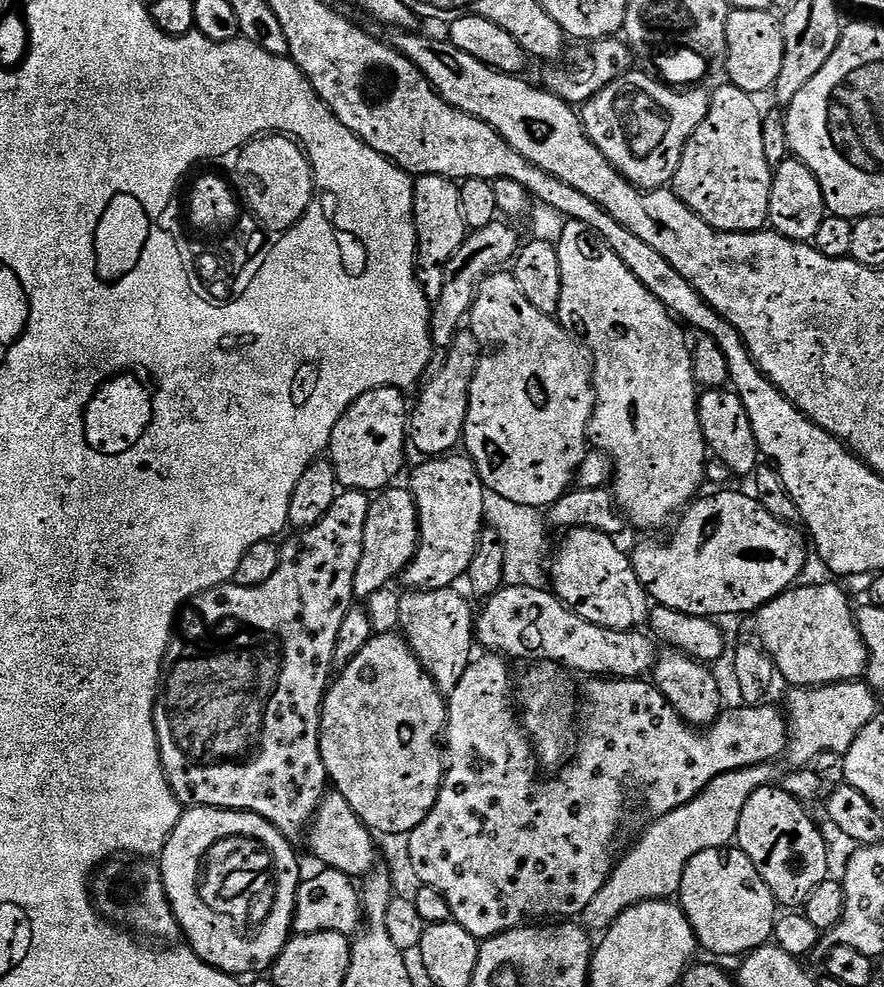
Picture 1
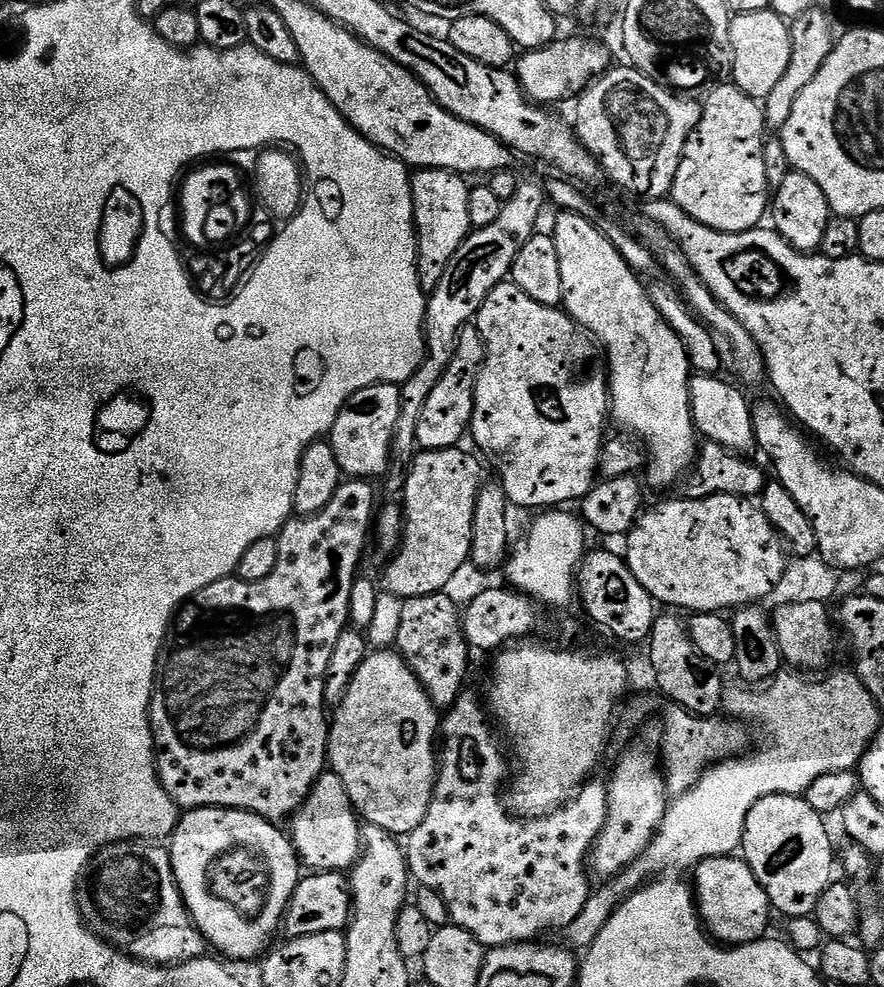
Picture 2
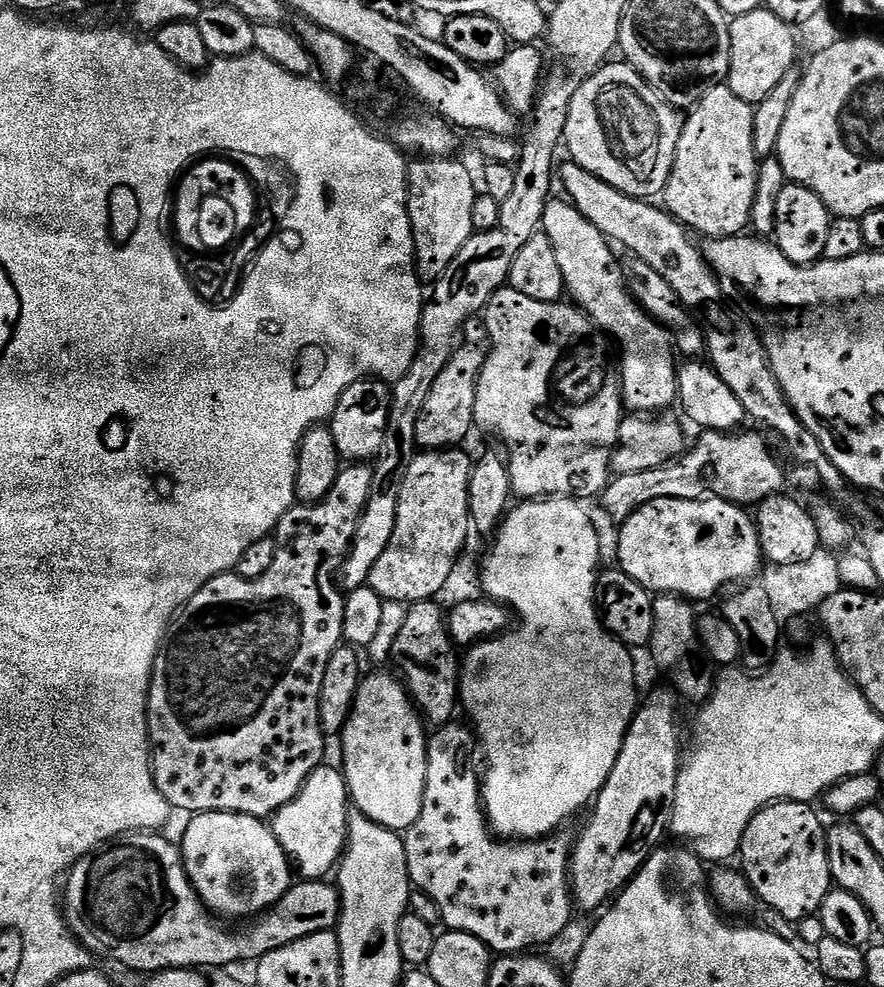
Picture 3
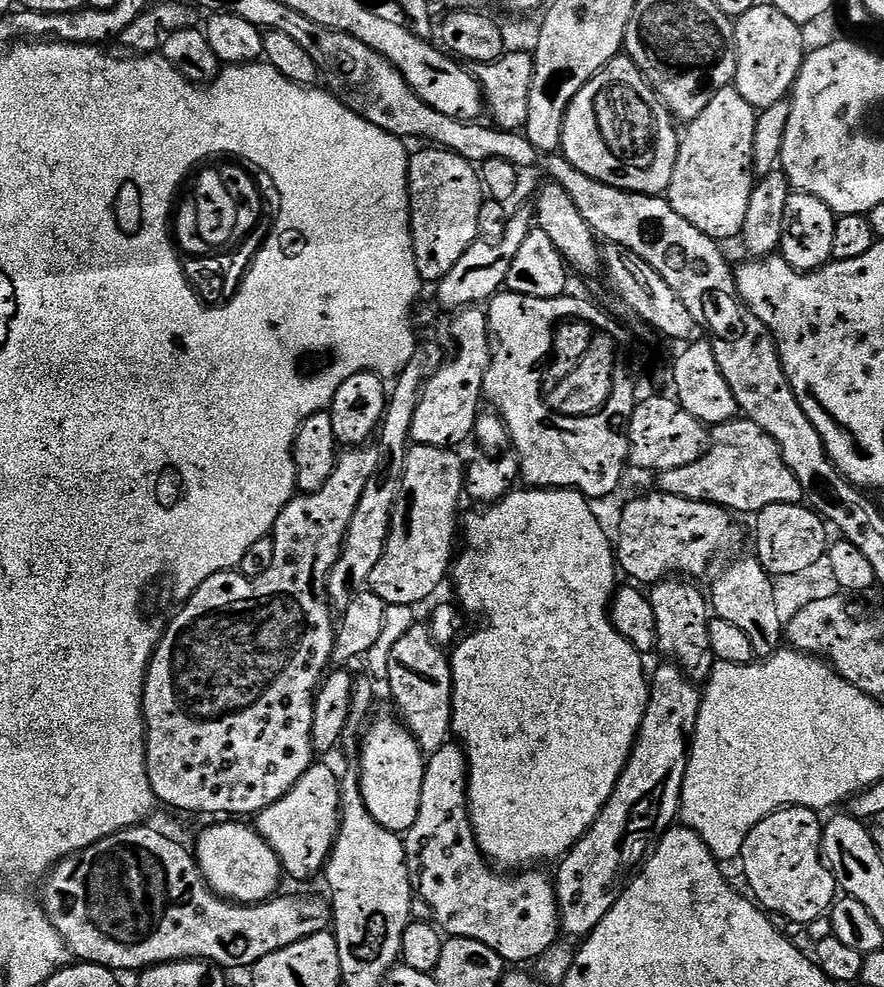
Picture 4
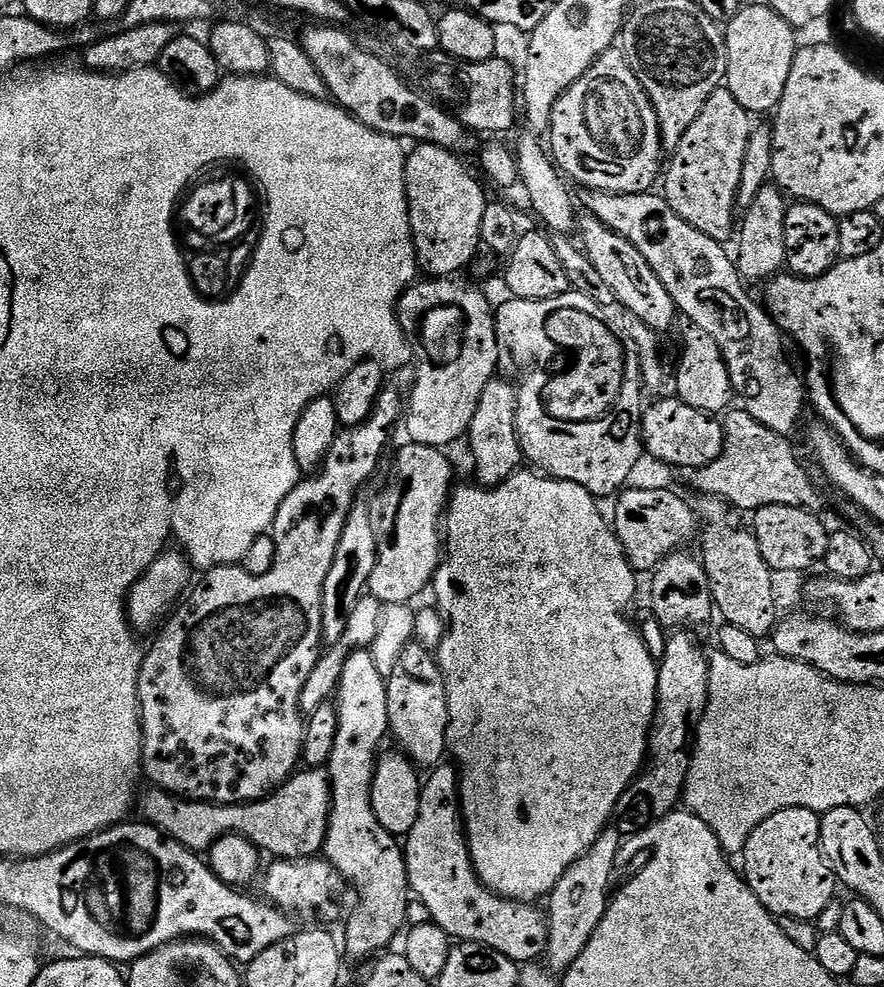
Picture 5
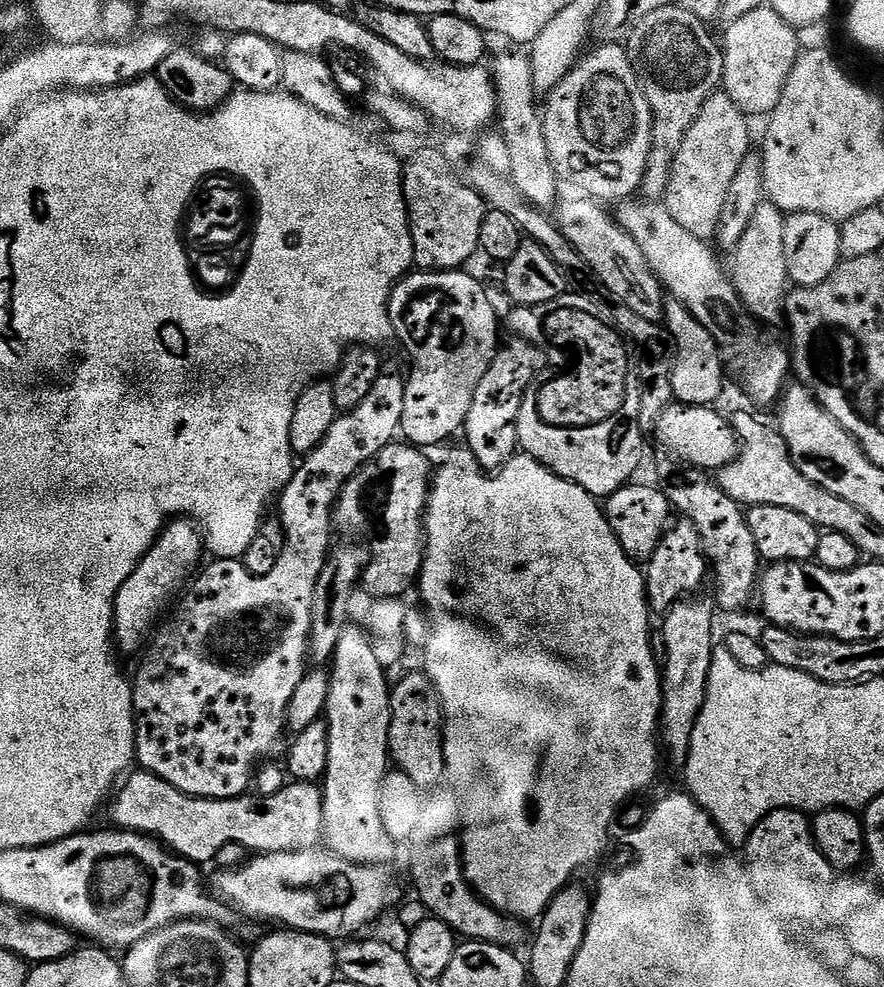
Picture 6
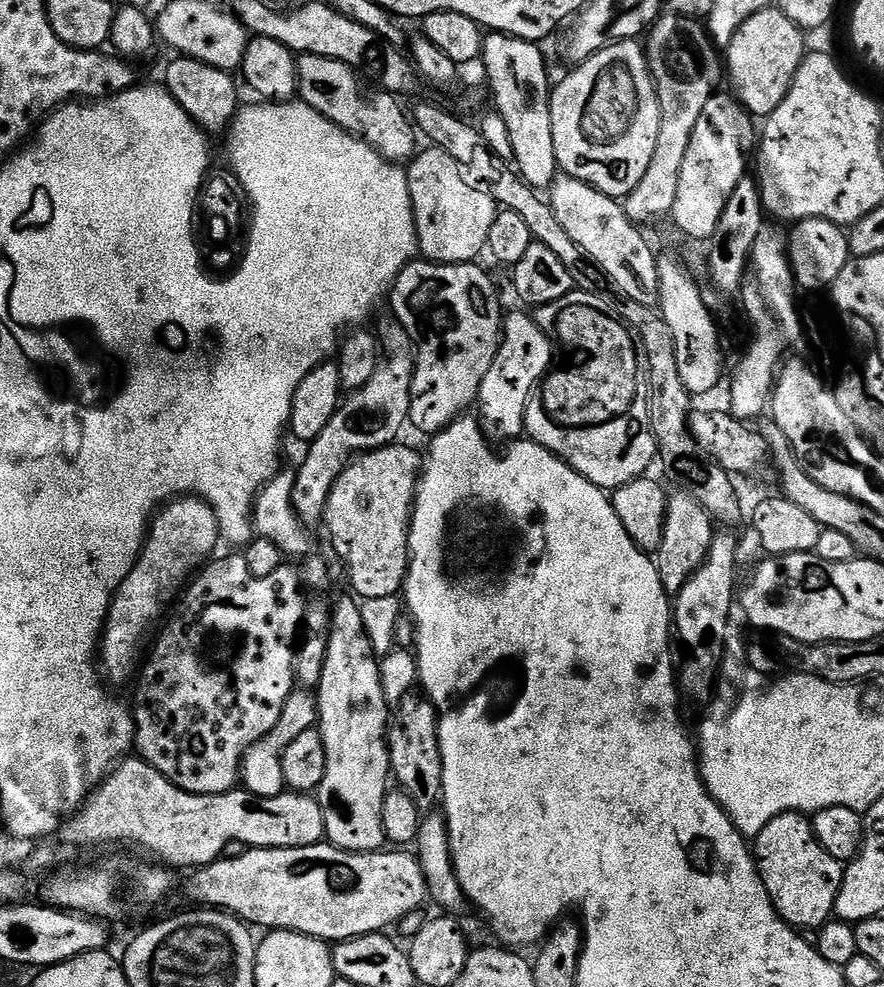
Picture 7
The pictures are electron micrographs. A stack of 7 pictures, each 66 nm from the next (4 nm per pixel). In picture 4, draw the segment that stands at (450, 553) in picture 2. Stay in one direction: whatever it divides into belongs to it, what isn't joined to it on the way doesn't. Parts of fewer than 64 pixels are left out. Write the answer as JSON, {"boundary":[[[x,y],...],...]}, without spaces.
{"boundary":[[[412,444],[406,458],[406,470],[402,474],[402,486],[392,511],[392,525],[382,558],[370,574],[368,588],[386,605],[413,607],[428,600],[440,588],[443,580],[447,581],[454,563],[452,547],[458,544],[458,517],[460,496],[465,495],[465,461],[460,461],[459,451],[451,448],[435,448],[425,444]]]}

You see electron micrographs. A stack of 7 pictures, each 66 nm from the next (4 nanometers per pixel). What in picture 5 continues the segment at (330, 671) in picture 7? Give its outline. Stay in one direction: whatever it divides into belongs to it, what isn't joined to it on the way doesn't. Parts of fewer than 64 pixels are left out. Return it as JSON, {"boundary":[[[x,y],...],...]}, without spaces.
{"boundary":[[[371,651],[350,654],[334,695],[338,738],[334,738],[334,754],[326,765],[328,783],[332,786],[332,814],[328,817],[322,856],[336,868],[345,885],[356,887],[360,901],[353,912],[351,909],[347,913],[348,925],[344,928],[342,948],[347,955],[349,952],[354,959],[364,961],[383,953],[387,949],[384,947],[396,935],[401,935],[410,899],[401,841],[378,822],[372,805],[372,779],[382,752],[380,743],[384,736],[386,740],[389,735],[387,689],[386,680],[378,674]]]}

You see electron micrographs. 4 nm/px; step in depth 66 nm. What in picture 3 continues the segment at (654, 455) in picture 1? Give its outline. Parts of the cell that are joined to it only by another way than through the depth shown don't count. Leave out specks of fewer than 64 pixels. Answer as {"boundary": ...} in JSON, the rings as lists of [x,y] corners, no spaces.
{"boundary":[[[552,198],[545,206],[542,232],[548,235],[550,242],[553,243],[554,255],[558,258],[567,295],[571,297],[576,307],[581,308],[596,323],[597,328],[607,333],[615,343],[616,340],[620,343],[620,348],[624,351],[624,361],[619,361],[618,367],[620,382],[624,385],[625,405],[636,414],[663,413],[678,400],[678,363],[676,364],[674,345],[662,325],[636,303],[636,298],[626,283],[625,269],[616,261],[616,256],[612,253],[613,245],[608,237],[598,230],[598,226],[591,224],[567,199],[559,199]]]}

